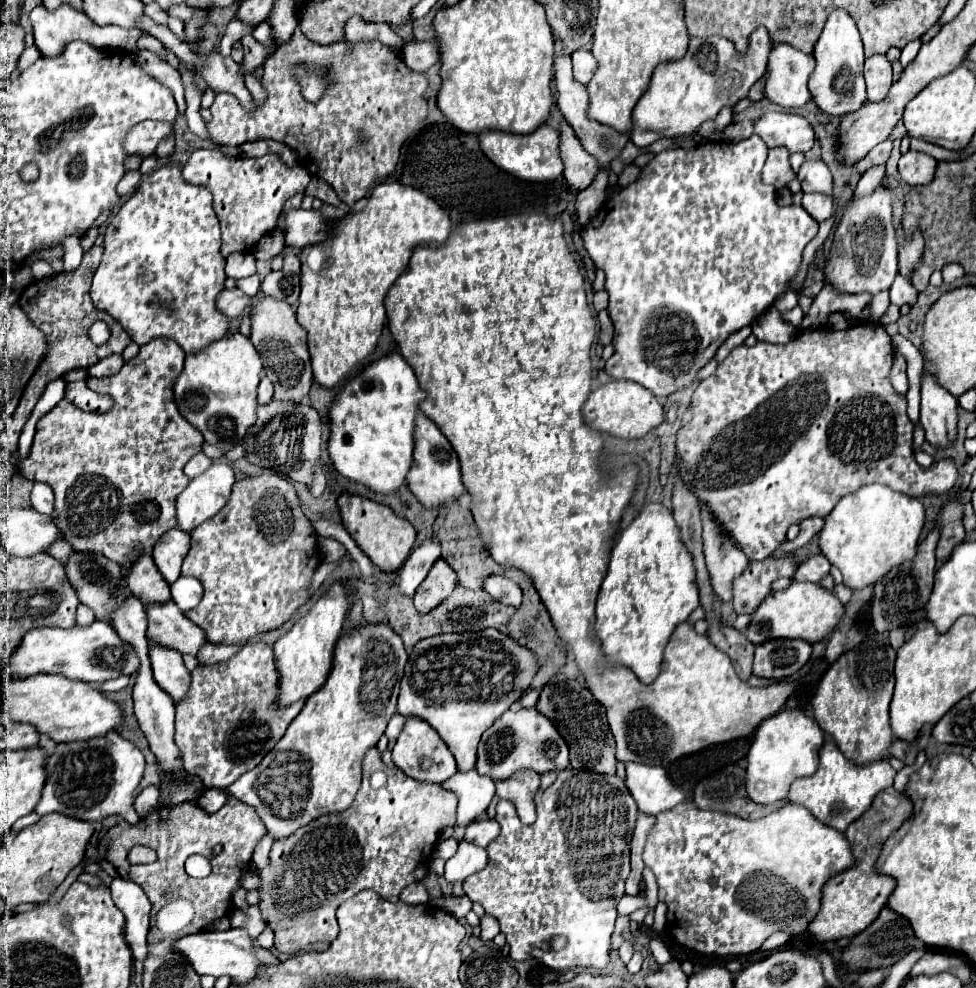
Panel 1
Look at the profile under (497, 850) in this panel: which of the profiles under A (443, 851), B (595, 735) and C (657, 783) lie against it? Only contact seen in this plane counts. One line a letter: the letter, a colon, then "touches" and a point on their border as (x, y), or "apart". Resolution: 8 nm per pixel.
A: apart
B: touches (592, 771)
C: touches (631, 795)

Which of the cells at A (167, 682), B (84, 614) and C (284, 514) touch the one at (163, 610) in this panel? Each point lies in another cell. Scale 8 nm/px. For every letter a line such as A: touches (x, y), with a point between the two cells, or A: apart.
A: touches (167, 645)
B: apart
C: touches (197, 625)

